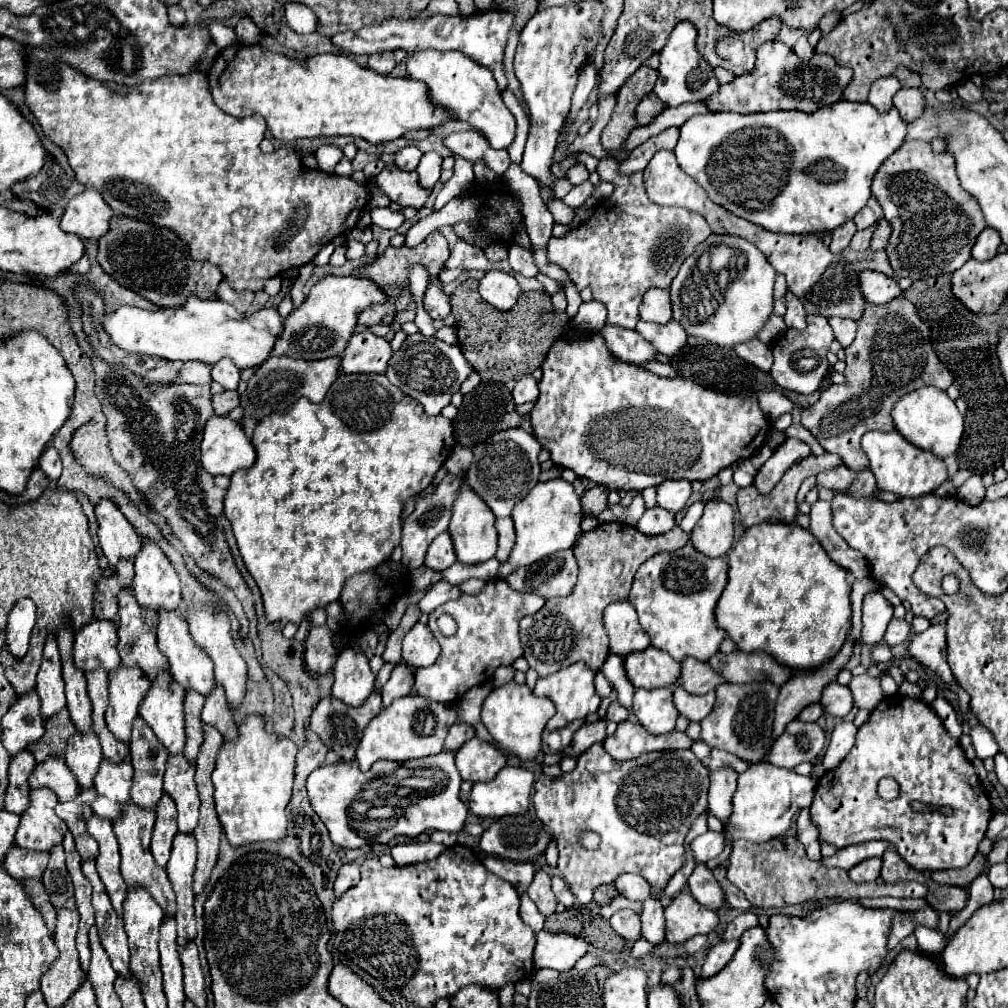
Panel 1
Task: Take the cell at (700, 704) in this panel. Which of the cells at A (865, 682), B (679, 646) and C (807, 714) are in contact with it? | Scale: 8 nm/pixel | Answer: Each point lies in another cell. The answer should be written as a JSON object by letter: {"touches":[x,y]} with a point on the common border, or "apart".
{"A":"apart","B":"apart","C":"apart"}

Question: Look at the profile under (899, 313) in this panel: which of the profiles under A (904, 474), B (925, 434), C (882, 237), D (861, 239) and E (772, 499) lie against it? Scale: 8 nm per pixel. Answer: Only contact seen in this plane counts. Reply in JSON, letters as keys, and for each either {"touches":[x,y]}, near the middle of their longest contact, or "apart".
{"A":{"touches":[863,436]},"B":{"touches":[909,392]},"C":"apart","D":"apart","E":{"touches":[836,454]}}

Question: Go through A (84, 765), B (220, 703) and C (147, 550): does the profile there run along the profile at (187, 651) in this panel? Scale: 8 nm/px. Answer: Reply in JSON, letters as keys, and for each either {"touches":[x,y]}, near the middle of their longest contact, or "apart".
{"A":"apart","B":{"touches":[210,691]},"C":{"touches":[168,609]}}

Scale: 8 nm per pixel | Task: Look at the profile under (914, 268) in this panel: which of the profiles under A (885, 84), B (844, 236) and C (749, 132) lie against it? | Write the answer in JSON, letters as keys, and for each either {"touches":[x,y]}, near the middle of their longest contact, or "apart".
{"A":"apart","B":"apart","C":{"touches":[881,165]}}

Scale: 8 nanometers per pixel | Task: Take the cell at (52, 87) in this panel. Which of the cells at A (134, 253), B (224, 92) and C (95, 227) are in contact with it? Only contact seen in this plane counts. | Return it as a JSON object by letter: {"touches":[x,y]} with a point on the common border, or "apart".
{"A":{"touches":[177,237]},"B":{"touches":[233,114]},"C":{"touches":[103,198]}}

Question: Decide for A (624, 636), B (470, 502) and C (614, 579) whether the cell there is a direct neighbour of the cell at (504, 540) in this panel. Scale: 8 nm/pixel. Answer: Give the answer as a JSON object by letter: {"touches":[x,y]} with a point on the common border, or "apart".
{"A":"apart","B":{"touches":[497,537]},"C":"apart"}

